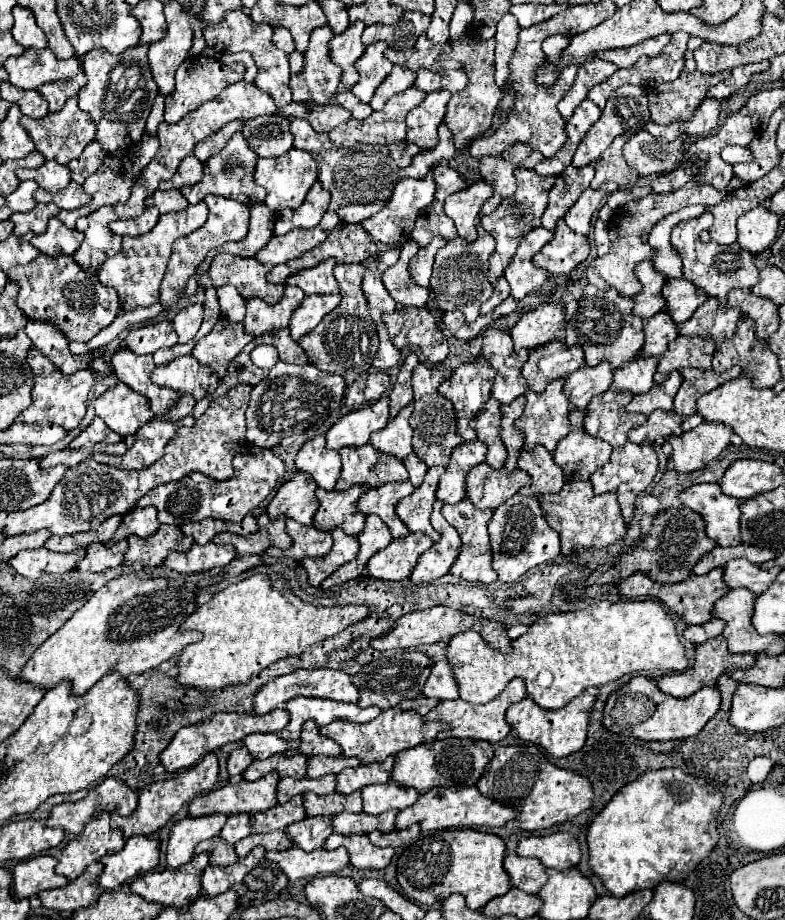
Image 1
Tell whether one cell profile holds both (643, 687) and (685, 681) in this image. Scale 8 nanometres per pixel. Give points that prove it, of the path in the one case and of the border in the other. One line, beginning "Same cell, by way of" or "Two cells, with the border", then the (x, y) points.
Two cells, with the border (657, 679), (658, 688), (664, 694), (669, 694), (674, 698), (688, 698), (688, 696), (692, 696), (692, 694), (706, 686), (717, 686)

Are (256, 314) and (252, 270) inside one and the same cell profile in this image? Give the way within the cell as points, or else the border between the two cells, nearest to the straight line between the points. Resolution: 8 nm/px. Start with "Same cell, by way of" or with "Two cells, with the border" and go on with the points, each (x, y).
Two cells, with the border (246, 301), (251, 300), (252, 298), (259, 298), (260, 300), (266, 302), (266, 304), (278, 304), (278, 302), (284, 297), (285, 285)

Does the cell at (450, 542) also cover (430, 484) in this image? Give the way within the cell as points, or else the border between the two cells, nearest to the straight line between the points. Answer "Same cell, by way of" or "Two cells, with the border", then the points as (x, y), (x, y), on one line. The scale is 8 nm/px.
Two cells, with the border (433, 543), (439, 542), (441, 538), (440, 532), (438, 532), (432, 526), (430, 520), (434, 502), (437, 499)

